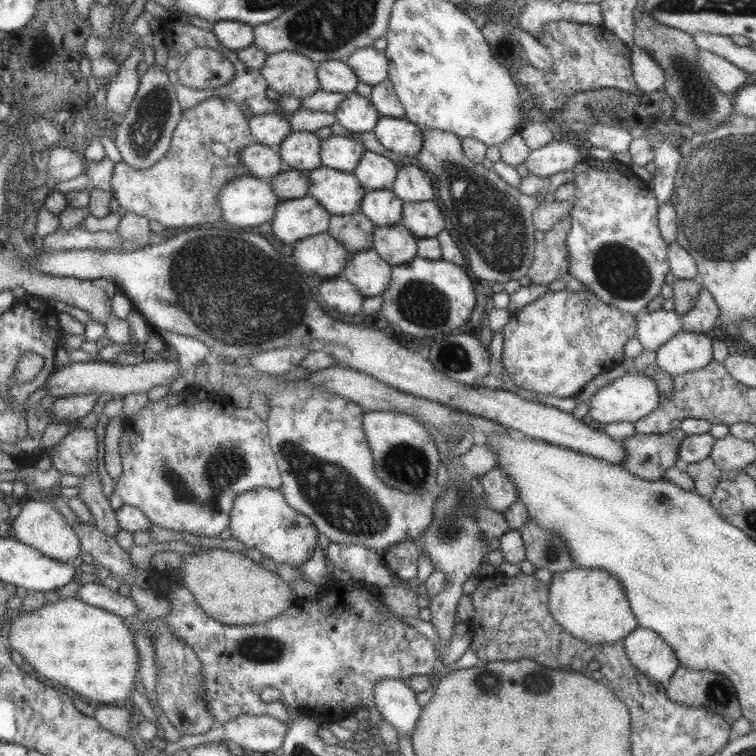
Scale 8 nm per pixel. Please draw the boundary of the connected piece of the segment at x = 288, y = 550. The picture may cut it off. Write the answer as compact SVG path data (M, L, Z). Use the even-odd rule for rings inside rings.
M257 488L238 495L233 500L233 506L229 513L228 527L232 538L239 540L247 549L254 548L259 551L263 555L263 558L271 559L275 565L303 565L307 559L311 559L318 544L317 529L313 526L309 518L293 510L284 501L282 493L271 488Z

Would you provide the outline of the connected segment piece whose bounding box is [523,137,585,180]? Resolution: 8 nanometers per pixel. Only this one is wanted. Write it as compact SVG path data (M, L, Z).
M562 137L559 140L551 139L545 146L530 150L523 166L529 173L547 180L556 172L573 170L573 167L583 161L581 154L568 139Z

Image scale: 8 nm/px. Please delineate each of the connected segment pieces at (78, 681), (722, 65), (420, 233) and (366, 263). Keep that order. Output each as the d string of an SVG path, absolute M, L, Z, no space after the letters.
M75 597L58 599L42 605L39 609L17 614L6 624L5 640L7 648L19 653L24 664L29 664L41 678L55 680L87 702L95 704L121 704L129 700L134 690L133 678L138 679L137 649L133 645L134 629L125 626L123 618L103 608L95 608Z
M698 49L696 59L709 82L725 95L737 93L750 80L743 70L712 52Z
M435 202L403 203L401 223L416 237L436 237L445 229L445 218Z
M371 248L349 254L341 277L364 296L377 296L389 286L391 265Z

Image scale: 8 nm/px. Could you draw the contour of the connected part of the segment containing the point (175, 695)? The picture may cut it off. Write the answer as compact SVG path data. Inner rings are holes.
M164 626L158 628L153 640L154 664L156 667L155 700L171 726L181 734L197 735L207 732L214 722L205 704L205 692L200 686L201 663L192 648L173 636Z

